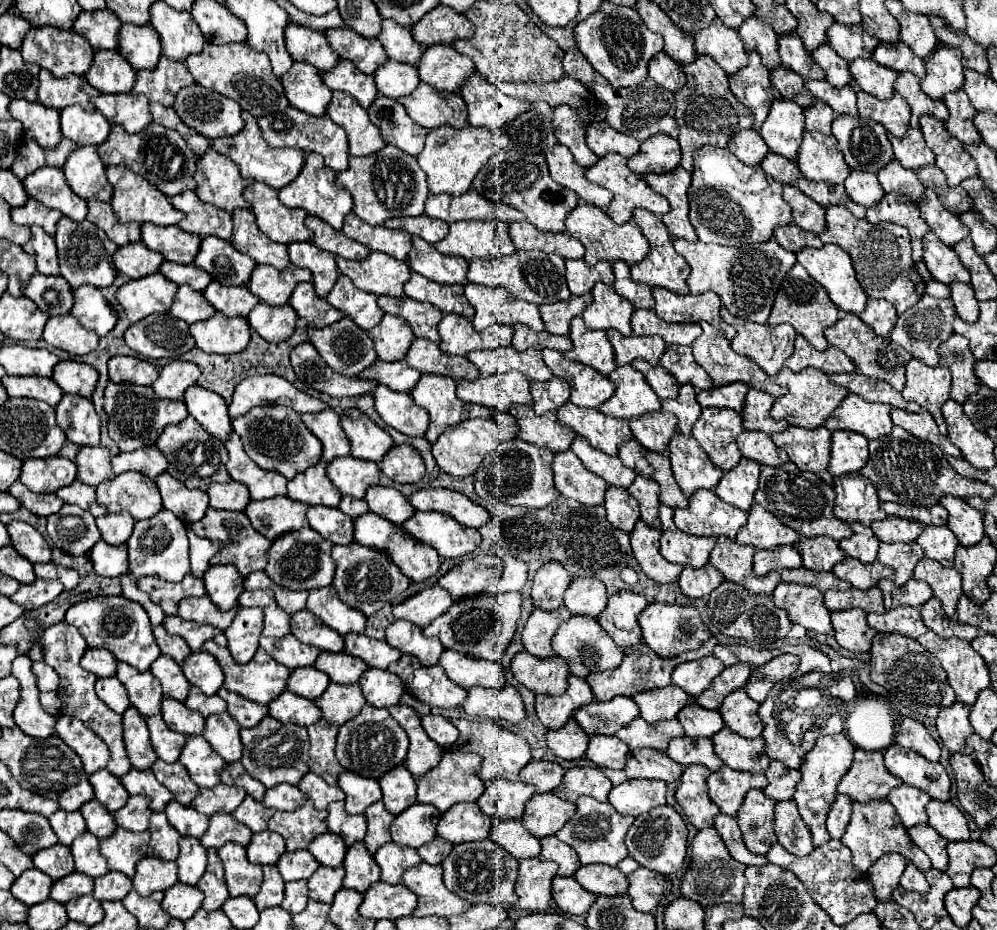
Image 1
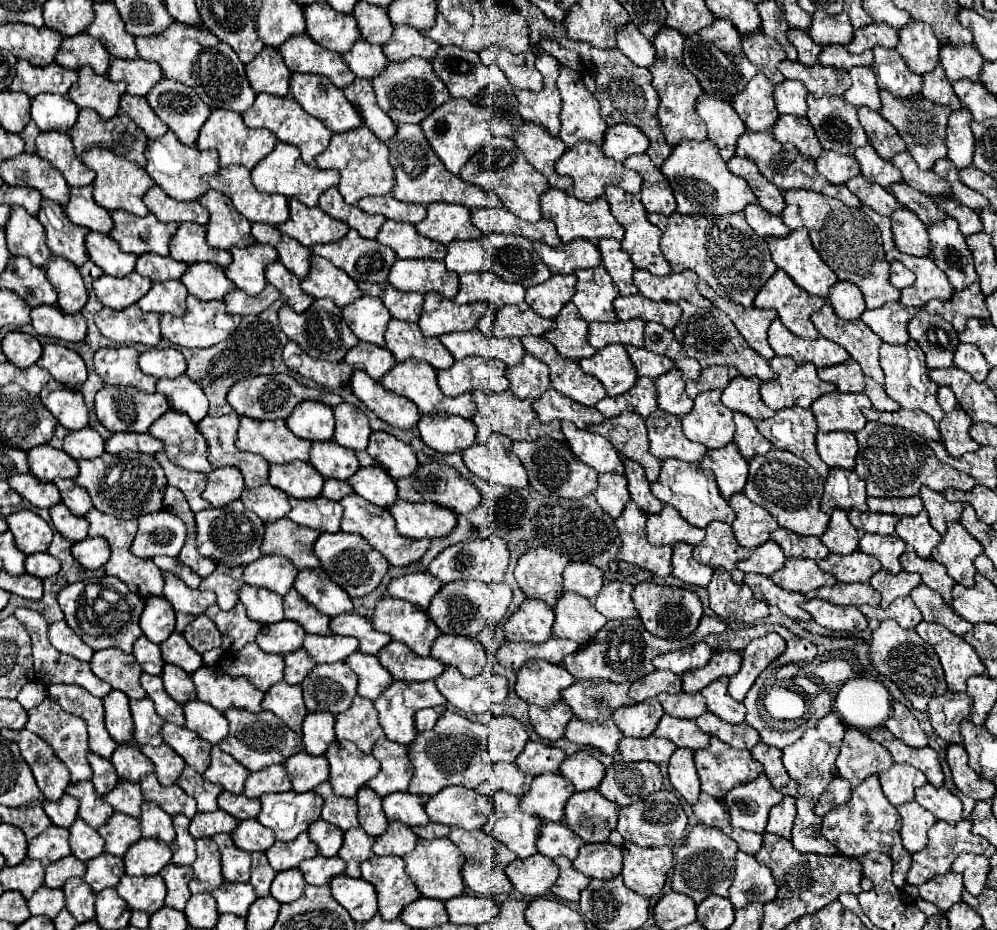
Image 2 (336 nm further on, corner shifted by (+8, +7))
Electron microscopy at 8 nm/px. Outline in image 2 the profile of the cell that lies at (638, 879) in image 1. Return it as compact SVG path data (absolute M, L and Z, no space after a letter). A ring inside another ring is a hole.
M623 842L621 850L625 886L647 898L661 894L673 866L671 848L643 848L633 842Z

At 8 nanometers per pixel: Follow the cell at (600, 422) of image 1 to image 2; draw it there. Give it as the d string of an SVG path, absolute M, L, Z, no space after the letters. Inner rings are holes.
M553 388L545 390L545 394L533 402L533 410L541 422L551 422L557 418L557 420L569 420L577 428L587 428L587 424L603 422L601 414L595 408L583 406Z

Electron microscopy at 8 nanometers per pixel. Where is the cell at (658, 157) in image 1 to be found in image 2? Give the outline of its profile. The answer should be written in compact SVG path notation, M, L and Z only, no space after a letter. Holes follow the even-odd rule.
M617 124L617 126L609 126L605 136L603 136L603 154L611 156L619 162L623 162L625 158L633 156L633 154L643 154L649 148L649 138L637 130L637 126L633 124Z

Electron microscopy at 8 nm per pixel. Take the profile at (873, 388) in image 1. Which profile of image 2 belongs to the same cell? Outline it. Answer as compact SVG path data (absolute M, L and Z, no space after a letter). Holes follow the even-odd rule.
M851 358L847 362L841 362L839 366L821 368L819 370L819 378L825 380L825 382L837 384L837 388L841 392L861 392L861 394L867 394L869 400L873 402L875 410L883 410L883 412L899 410L899 404L885 394L885 388L881 384L877 384L873 378L865 376L861 372L859 364L855 360L851 360Z

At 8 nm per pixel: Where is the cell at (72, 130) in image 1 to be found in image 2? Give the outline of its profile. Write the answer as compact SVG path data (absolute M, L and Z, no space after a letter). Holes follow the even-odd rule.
M39 94L31 100L31 120L39 130L69 132L77 120L79 108L67 98L57 94Z

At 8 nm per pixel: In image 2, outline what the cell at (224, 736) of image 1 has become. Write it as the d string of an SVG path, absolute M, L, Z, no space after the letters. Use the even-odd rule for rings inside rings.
M191 700L183 704L187 728L197 732L203 740L211 744L219 744L229 734L227 718L213 706L201 700Z

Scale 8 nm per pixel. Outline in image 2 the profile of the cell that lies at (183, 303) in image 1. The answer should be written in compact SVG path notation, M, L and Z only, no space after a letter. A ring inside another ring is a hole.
M179 280L153 282L151 290L137 304L145 312L181 316L181 314L185 314L185 298L187 298L187 294L189 294L187 288Z

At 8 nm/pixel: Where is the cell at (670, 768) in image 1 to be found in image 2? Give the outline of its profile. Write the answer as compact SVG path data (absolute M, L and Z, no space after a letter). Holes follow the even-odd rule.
M649 736L645 740L621 738L619 742L619 752L625 762L639 762L639 760L649 760L655 764L669 762L675 748L677 746L671 740L657 738L657 736Z

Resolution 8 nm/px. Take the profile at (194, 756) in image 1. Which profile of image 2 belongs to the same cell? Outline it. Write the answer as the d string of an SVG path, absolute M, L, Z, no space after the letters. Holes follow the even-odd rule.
M163 724L161 728L163 740L199 774L205 772L209 766L209 754L211 754L211 744L205 742L201 736L193 734L185 726L175 726L175 724Z

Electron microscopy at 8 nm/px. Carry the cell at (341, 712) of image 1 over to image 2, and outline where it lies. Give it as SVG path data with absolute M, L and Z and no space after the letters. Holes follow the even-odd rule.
M345 662L317 664L301 682L303 700L309 712L341 714L357 694L357 674Z

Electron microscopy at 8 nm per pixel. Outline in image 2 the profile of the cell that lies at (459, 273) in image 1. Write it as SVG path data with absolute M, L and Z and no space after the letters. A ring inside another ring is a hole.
M385 220L377 234L377 242L395 250L397 258L433 258L443 260L447 250L441 242L417 234L413 224Z

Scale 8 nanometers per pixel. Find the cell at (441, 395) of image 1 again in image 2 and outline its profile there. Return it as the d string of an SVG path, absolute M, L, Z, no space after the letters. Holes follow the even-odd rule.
M403 360L403 362L397 362L383 378L381 378L381 384L387 388L387 390L393 390L397 394L405 394L409 400L413 400L417 406L419 406L419 412L421 414L457 414L457 416L463 416L463 418L471 418L473 412L475 412L475 404L471 400L471 394L465 392L461 396L455 396L455 398L449 398L445 396L439 386L437 386L437 374L435 374L435 368L429 366L427 362L421 362L421 360Z

